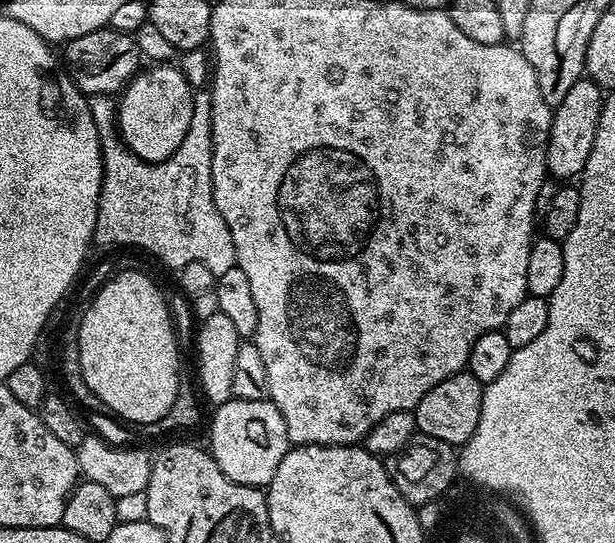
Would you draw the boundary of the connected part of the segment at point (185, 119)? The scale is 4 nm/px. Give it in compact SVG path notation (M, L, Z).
M153 65L134 75L128 87L119 95L117 108L117 125L120 128L121 141L134 152L145 164L163 163L172 157L191 126L191 113L194 85L189 84L189 79L177 68L177 65Z

